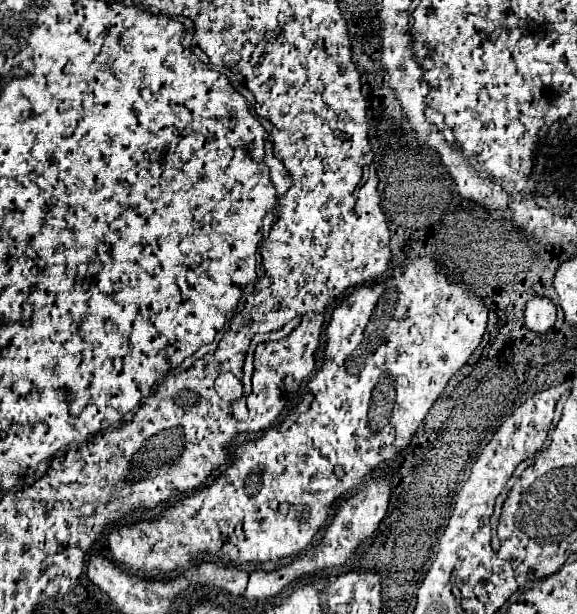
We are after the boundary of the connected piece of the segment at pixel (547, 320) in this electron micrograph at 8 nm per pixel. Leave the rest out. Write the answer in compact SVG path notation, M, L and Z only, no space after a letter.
M535 296L525 306L525 324L529 330L541 334L547 332L555 324L555 304L545 296Z

